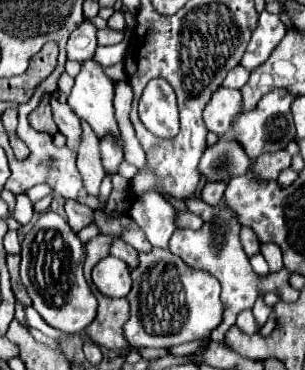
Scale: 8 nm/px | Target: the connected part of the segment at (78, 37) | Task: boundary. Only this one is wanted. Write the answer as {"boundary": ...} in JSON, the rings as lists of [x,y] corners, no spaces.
{"boundary":[[[83,21],[83,25],[79,25],[67,41],[67,57],[77,63],[89,61],[95,55],[95,47],[97,47],[95,33],[97,33],[95,25],[89,21]]]}

